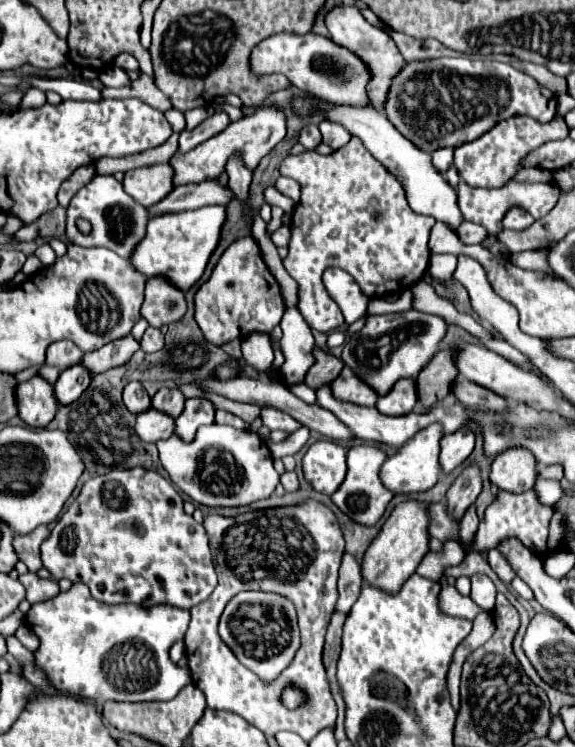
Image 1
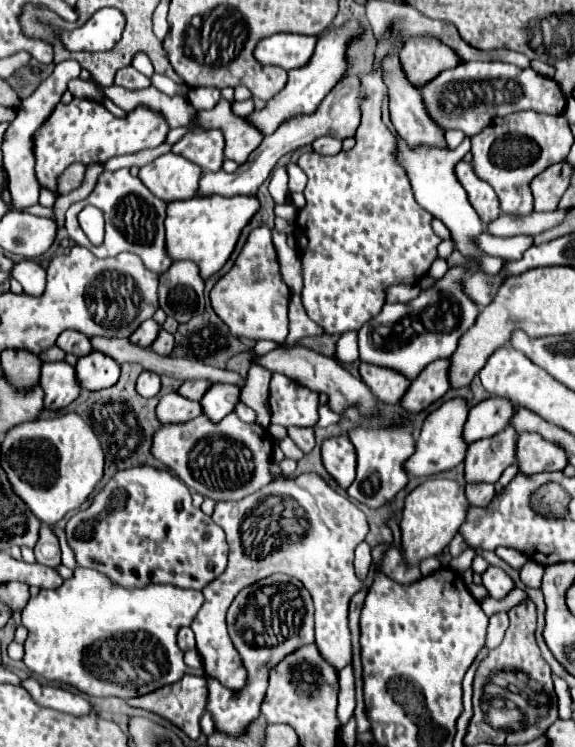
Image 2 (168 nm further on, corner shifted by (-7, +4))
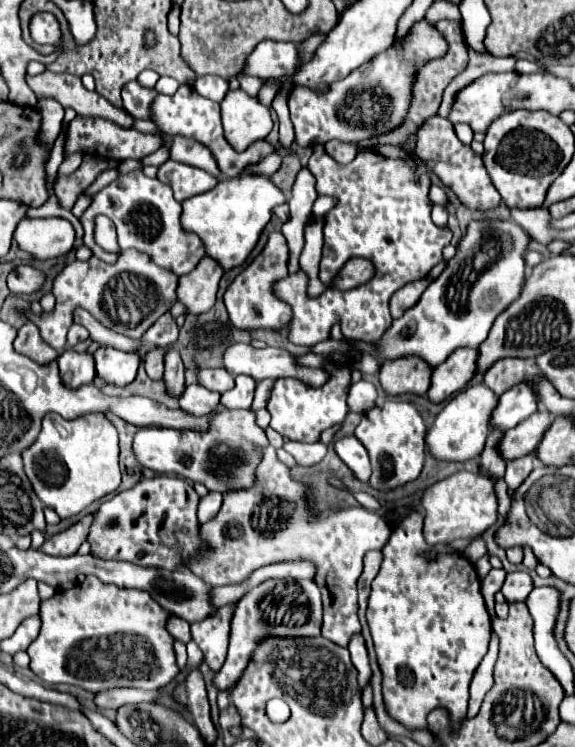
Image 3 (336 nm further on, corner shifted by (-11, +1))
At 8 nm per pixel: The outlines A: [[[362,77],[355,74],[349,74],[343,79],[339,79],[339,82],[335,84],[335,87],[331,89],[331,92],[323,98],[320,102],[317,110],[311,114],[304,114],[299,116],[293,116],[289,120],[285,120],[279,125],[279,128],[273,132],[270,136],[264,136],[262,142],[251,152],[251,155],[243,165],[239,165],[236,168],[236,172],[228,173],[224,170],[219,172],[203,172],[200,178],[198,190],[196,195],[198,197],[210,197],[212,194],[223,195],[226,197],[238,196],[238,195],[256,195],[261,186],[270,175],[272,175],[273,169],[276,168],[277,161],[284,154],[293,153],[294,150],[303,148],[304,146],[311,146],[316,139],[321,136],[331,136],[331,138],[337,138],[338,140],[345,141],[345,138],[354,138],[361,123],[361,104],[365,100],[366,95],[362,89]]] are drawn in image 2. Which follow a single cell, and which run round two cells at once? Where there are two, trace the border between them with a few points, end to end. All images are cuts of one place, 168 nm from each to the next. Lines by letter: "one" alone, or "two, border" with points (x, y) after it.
A: one

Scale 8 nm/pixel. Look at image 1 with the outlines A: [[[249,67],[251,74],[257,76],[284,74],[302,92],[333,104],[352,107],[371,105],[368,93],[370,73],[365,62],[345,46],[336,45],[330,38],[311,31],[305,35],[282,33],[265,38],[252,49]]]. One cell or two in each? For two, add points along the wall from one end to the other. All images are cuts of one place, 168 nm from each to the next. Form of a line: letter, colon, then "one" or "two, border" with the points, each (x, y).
A: one

